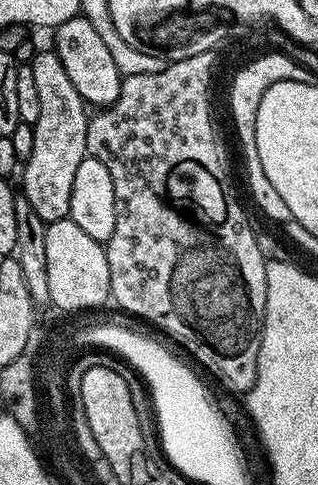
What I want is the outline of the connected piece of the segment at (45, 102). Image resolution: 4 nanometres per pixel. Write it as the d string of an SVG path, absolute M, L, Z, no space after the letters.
M52 49L38 50L31 64L34 71L36 92L39 93L40 114L39 119L31 126L33 144L29 147L29 160L26 163L24 160L23 170L19 175L19 180L21 179L20 190L27 201L31 203L35 212L39 213L42 221L45 224L50 224L66 218L69 214L71 185L75 185L75 169L79 169L79 161L87 158L85 146L87 145L87 129L91 115L90 112L85 112L87 104L75 89L75 85L71 85L71 77L67 77L67 69L63 69L63 61L59 61L56 51Z

